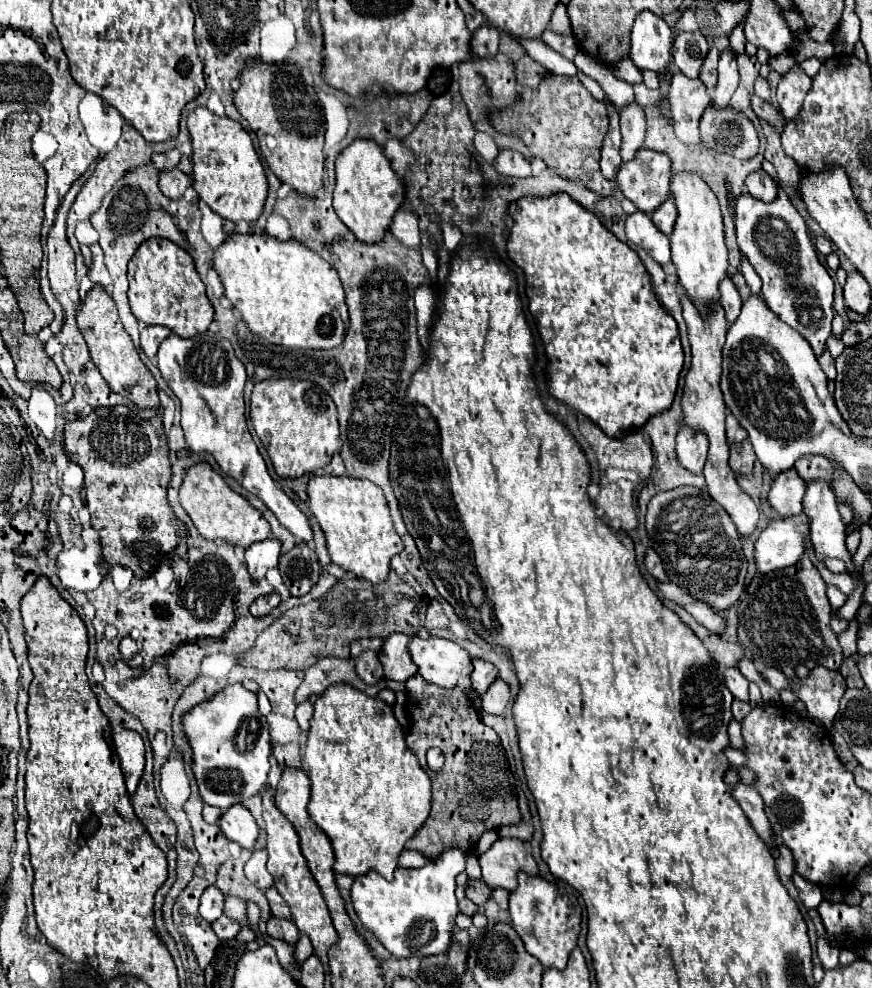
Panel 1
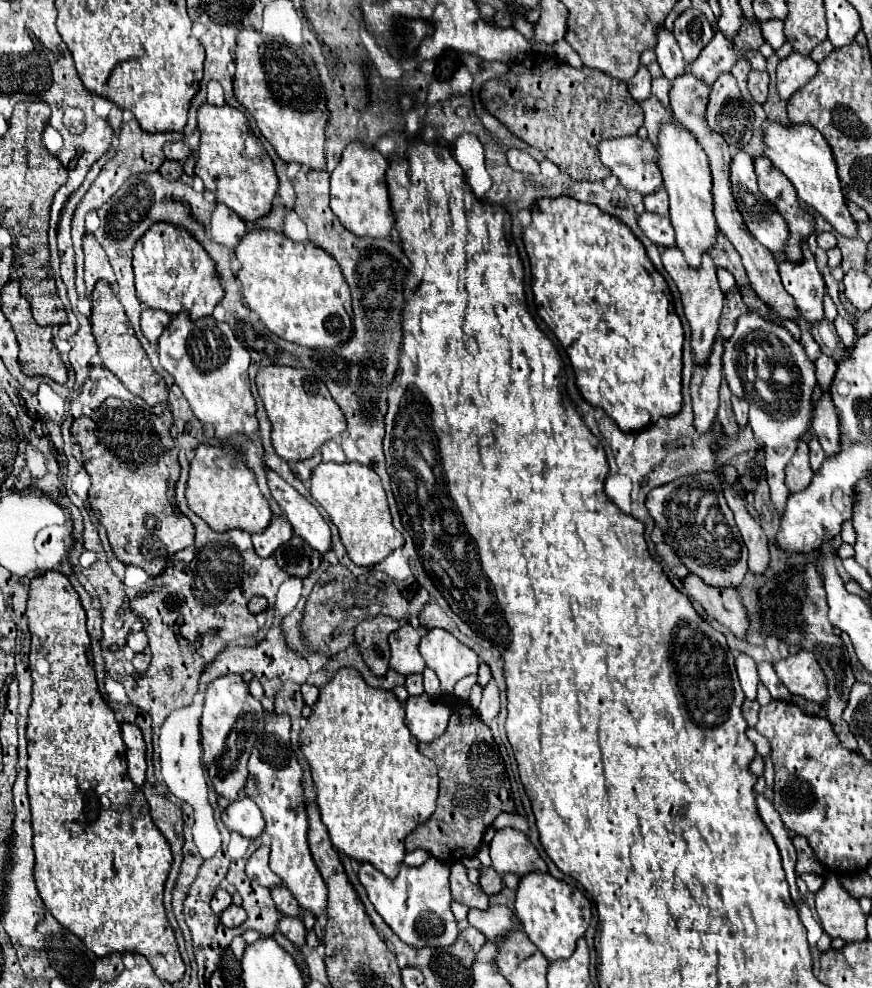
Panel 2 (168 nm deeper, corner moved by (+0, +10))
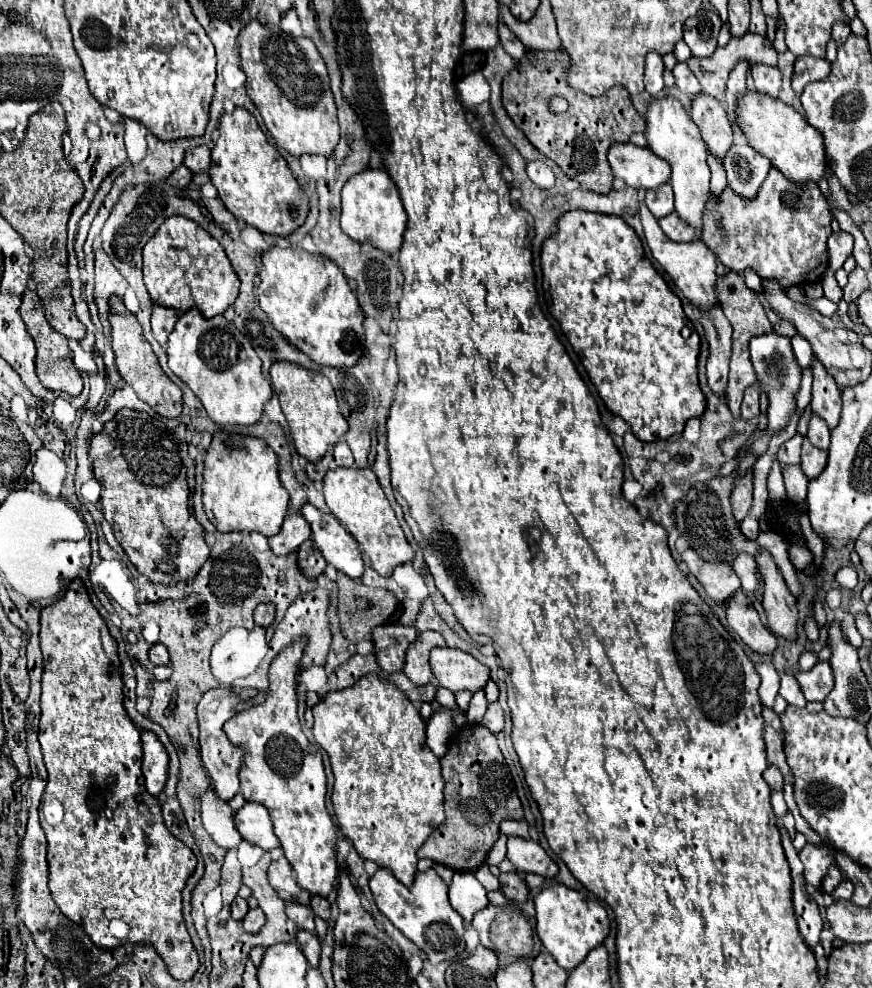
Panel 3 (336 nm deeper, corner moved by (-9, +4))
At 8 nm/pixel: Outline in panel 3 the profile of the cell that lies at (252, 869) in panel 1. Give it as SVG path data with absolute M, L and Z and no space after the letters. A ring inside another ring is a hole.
M281 856L279 860L273 860L267 868L267 878L269 884L275 888L277 896L283 898L285 902L299 902L299 904L309 904L311 896L307 896L307 892L303 892L297 884L295 884L295 876L291 872L291 866L287 862L285 856Z

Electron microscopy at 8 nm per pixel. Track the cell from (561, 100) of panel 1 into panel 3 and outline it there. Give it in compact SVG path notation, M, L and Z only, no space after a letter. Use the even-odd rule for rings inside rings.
M527 50L527 54L515 64L515 68L505 76L503 80L503 108L507 110L509 118L515 122L515 126L527 136L527 140L547 158L551 158L567 176L573 176L583 188L607 194L611 192L611 166L607 162L607 150L613 142L627 142L631 134L635 132L645 132L647 124L645 118L635 110L631 104L631 96L623 88L611 88L603 96L587 96L579 90L573 90L567 84L567 52L555 50L555 52L535 52ZM553 96L563 96L569 102L569 110L563 114L551 112L551 98Z

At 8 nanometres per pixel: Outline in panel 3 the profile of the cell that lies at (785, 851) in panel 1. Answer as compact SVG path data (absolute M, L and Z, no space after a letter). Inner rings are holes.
M805 844L799 852L799 858L805 864L805 880L813 886L819 886L827 868L835 864L835 860L827 860L833 856L829 854L829 848L823 844Z

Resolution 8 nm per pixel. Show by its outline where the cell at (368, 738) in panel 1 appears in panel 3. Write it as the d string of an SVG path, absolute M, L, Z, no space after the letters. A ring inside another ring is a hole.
M363 676L357 684L331 690L313 708L315 742L329 754L335 776L333 808L339 822L339 832L353 842L357 854L389 868L401 884L411 886L417 872L417 850L431 832L445 820L443 812L443 776L439 758L425 744L425 722L419 710L387 680L379 676Z

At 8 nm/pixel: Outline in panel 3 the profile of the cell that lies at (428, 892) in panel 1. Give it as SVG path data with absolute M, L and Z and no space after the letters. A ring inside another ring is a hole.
M379 868L369 880L371 892L375 896L377 908L399 928L413 944L417 944L429 958L431 964L439 964L443 960L453 960L465 952L463 942L463 918L451 908L447 896L447 884L439 878L435 870L417 872L415 882L407 888L403 886L391 870ZM443 946L447 950L443 950Z

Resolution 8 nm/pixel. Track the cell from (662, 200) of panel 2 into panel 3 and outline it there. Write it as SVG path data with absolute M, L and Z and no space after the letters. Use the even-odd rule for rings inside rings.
M663 184L663 188L657 188L657 190L647 190L645 204L647 204L647 208L651 210L651 214L655 218L669 216L673 212L673 192L671 192L671 184Z

